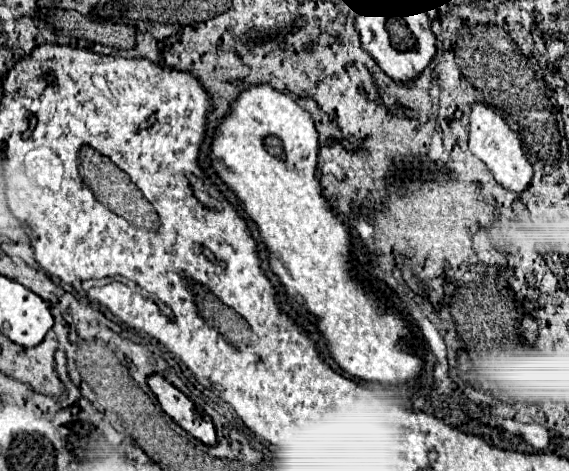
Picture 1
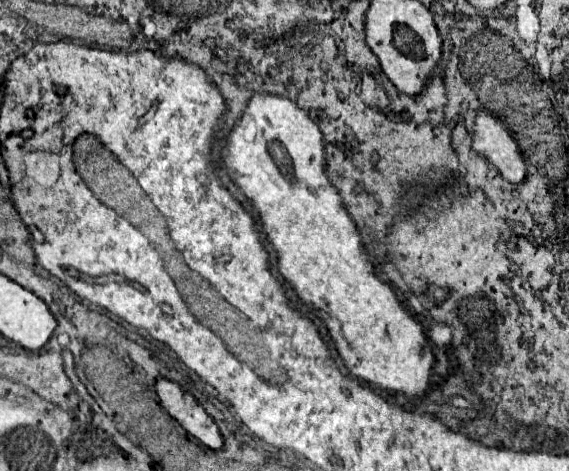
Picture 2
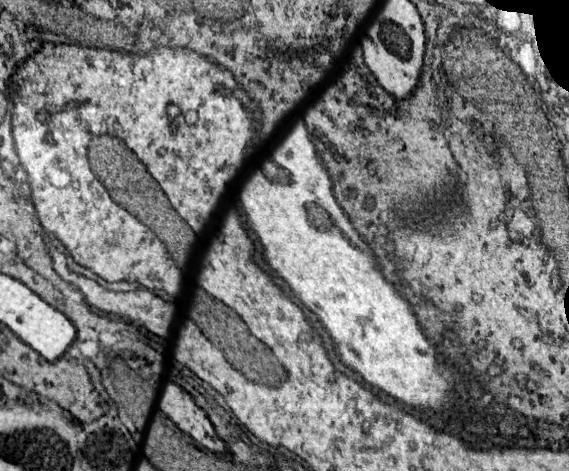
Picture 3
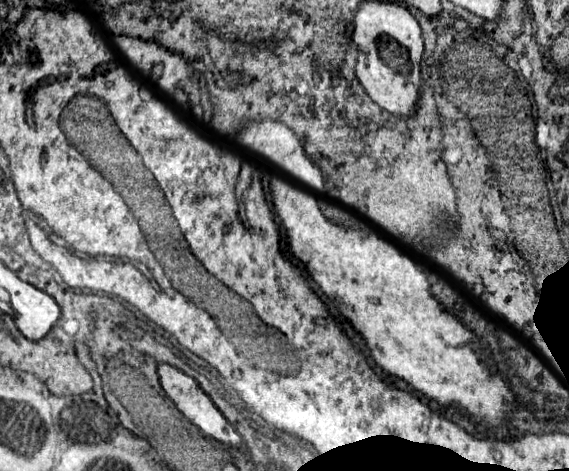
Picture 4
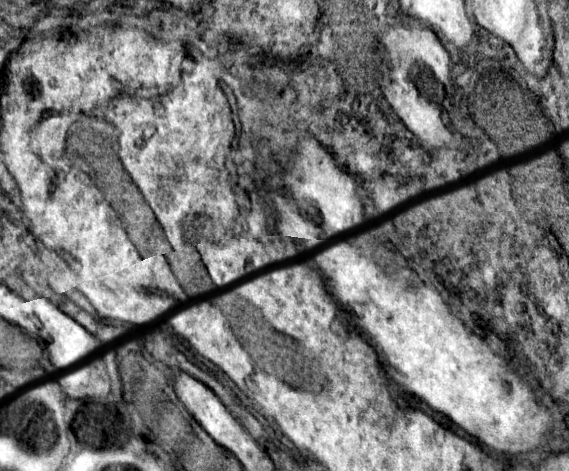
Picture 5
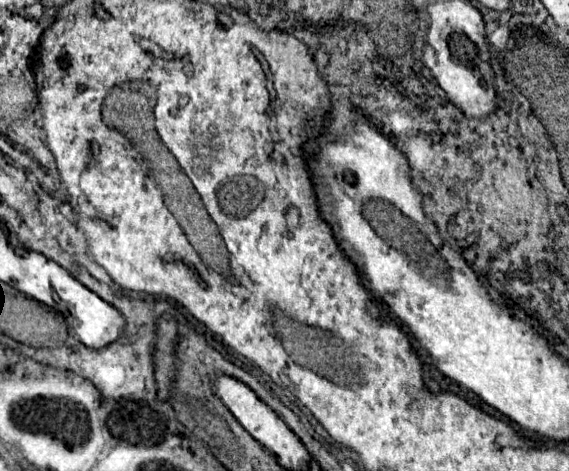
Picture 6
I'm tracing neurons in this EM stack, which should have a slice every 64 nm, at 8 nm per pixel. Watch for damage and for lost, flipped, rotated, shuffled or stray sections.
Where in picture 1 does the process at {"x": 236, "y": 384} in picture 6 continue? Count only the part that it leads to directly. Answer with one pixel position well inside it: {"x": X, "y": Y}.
{"x": 180, "y": 408}

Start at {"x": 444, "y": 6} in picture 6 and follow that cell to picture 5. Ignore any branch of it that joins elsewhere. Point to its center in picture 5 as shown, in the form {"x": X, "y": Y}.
{"x": 419, "y": 92}

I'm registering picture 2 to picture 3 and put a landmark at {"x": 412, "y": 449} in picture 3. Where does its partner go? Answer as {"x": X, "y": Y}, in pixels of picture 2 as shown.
{"x": 421, "y": 454}

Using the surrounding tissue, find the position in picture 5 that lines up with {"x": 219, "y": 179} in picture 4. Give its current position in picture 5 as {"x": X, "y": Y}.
{"x": 215, "y": 222}

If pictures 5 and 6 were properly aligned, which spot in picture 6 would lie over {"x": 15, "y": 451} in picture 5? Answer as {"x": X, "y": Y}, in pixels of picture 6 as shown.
{"x": 50, "y": 450}

